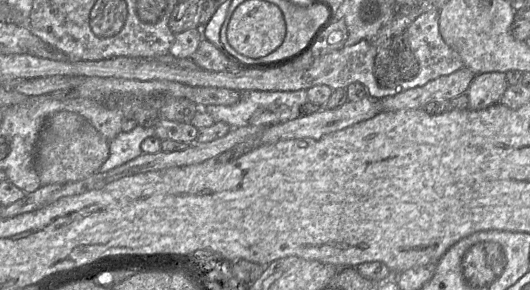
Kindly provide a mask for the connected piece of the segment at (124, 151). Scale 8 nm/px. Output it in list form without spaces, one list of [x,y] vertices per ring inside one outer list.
[[[137,125],[130,132],[120,132],[110,141],[110,153],[99,168],[100,173],[110,171],[142,154],[141,143],[144,139],[155,136],[155,128]]]

